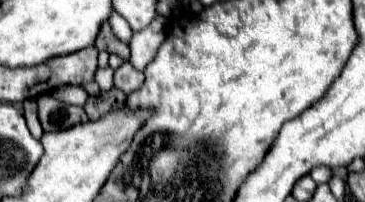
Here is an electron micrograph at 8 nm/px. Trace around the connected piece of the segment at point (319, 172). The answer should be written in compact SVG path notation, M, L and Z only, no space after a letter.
M319 166L314 168L309 175L317 184L328 183L332 177L332 171L330 168L326 168L325 166Z

